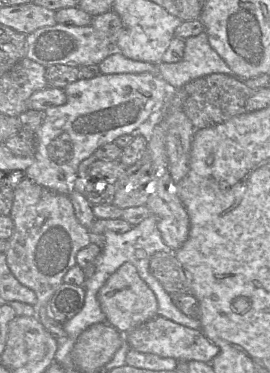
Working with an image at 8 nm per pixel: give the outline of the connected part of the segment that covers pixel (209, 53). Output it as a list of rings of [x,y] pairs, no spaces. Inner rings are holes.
[[[205,31],[185,40],[183,59],[176,63],[156,64],[159,75],[168,83],[170,89],[180,89],[195,79],[222,73],[235,76],[227,63],[217,54],[208,41]]]

